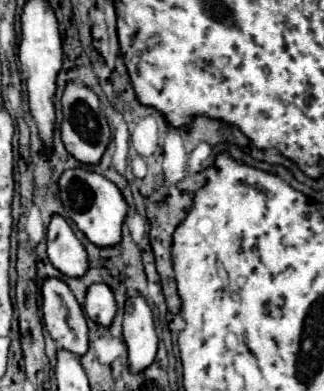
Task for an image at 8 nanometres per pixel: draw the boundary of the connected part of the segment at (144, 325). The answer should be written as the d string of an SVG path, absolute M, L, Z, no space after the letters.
M141 294L129 296L125 302L123 340L129 350L131 372L141 372L153 362L157 352L157 334L151 306Z

